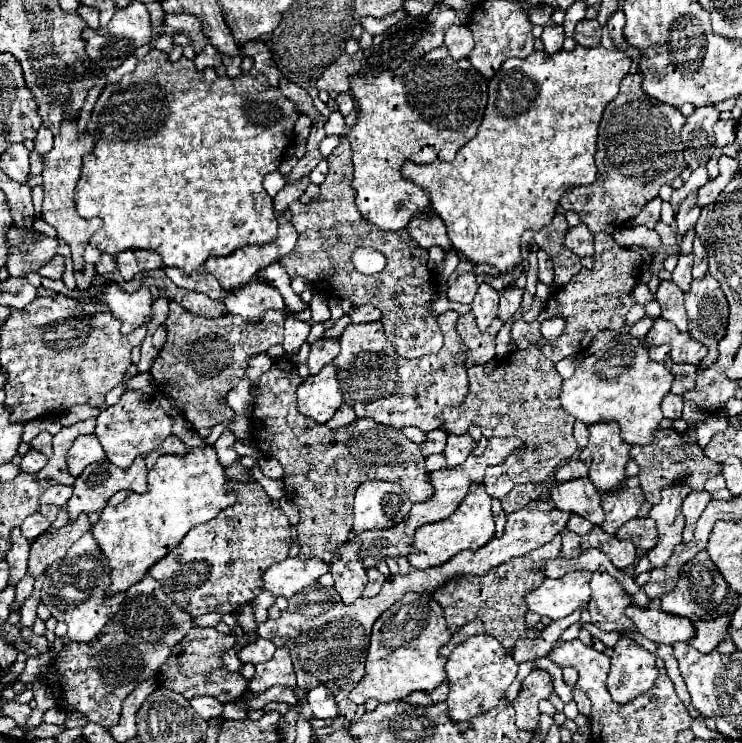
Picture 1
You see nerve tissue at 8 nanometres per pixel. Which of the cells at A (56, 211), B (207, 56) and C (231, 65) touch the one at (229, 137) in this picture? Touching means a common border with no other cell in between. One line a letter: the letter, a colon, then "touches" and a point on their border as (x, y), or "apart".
A: touches (76, 186)
B: touches (199, 70)
C: touches (234, 76)

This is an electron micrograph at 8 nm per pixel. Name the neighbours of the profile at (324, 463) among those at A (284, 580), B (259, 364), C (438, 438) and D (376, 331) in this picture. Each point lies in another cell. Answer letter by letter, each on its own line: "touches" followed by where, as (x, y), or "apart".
A: touches (312, 558)
B: touches (265, 371)
C: touches (420, 451)
D: touches (378, 422)

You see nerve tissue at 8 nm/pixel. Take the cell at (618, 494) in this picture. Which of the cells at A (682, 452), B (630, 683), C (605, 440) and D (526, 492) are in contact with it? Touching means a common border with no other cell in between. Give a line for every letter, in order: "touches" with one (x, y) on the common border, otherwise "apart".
A: touches (641, 487)
B: apart
C: touches (616, 486)
D: apart

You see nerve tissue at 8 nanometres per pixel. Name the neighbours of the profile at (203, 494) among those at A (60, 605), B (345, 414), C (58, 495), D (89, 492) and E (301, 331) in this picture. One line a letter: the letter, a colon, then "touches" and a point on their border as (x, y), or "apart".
A: touches (107, 564)
B: apart
C: apart
D: touches (127, 490)
E: apart

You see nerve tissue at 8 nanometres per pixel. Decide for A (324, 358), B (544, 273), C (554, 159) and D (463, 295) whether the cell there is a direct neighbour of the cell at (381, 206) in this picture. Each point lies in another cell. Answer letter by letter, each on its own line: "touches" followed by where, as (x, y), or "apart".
A: apart
B: apart
C: touches (443, 161)
D: apart

